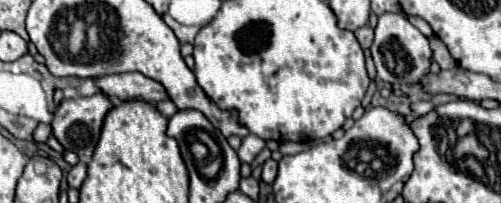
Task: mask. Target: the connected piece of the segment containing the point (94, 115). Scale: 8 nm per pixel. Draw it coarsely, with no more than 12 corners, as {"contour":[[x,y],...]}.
{"contour":[[106,95],[64,99],[54,137],[88,163],[104,117]]}

